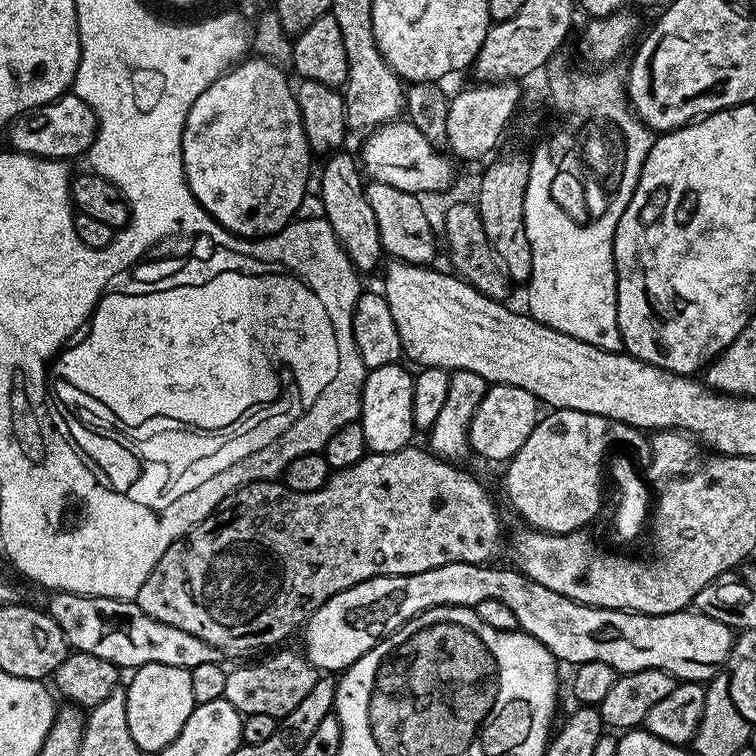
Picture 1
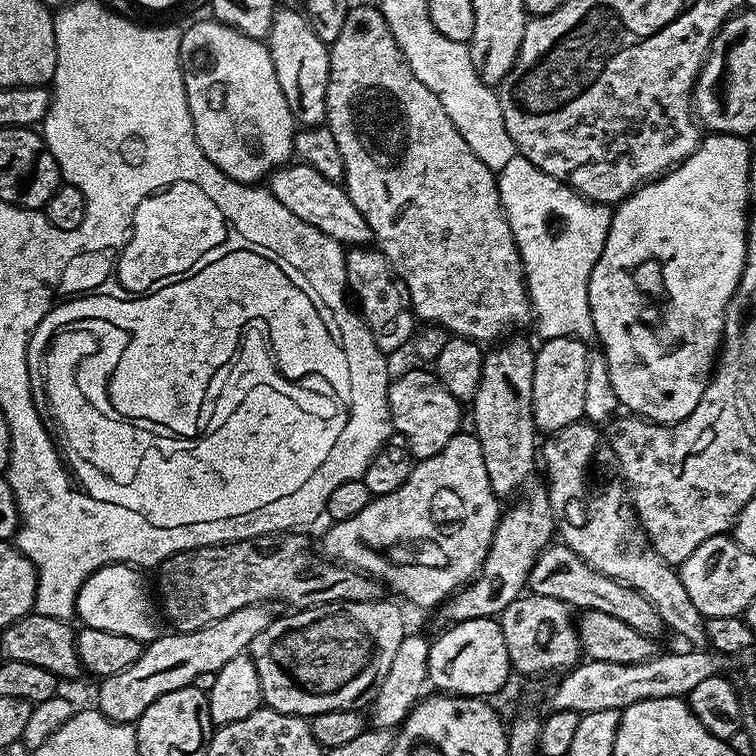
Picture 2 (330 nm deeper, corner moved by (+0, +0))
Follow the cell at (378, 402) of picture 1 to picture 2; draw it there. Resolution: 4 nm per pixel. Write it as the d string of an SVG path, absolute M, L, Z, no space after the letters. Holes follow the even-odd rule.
M423 367L412 368L409 372L404 372L400 377L393 379L388 386L388 414L392 417L392 426L395 431L404 435L406 442L410 442L410 450L416 460L425 460L434 454L438 454L438 450L442 450L442 446L446 446L446 442L450 442L450 438L454 438L457 432L461 431L460 424L460 408L461 401L454 398L454 394L450 394L450 390L446 390L446 386L442 386L442 382L437 378L435 371L428 370L423 372Z

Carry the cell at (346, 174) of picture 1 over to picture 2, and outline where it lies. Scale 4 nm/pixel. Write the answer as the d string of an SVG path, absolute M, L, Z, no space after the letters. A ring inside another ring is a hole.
M286 8L282 12L277 11L273 17L272 30L266 37L268 49L272 51L272 61L278 74L278 82L286 94L286 102L292 107L293 113L301 125L305 128L321 127L328 119L328 79L330 78L330 66L328 57L330 50L314 34L312 27L303 11Z

